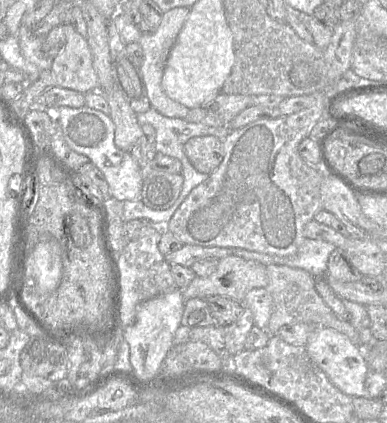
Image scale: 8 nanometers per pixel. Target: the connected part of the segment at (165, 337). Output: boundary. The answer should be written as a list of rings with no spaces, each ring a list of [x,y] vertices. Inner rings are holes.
[[[178,288],[137,306],[135,321],[124,329],[123,339],[130,348],[132,376],[138,385],[143,386],[158,379],[164,358],[172,347],[176,331],[181,325],[183,311],[184,298],[182,290]]]

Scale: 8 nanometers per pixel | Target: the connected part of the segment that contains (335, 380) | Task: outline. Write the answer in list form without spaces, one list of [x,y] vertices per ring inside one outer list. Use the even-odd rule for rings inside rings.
[[[317,326],[310,333],[305,348],[312,362],[326,374],[330,382],[340,391],[351,397],[364,396],[365,380],[370,370],[365,351],[361,346],[335,329]]]

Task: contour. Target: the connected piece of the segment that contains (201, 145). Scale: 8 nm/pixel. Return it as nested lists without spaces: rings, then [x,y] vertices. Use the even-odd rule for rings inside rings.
[[[214,135],[192,137],[185,143],[184,152],[198,172],[209,175],[224,159],[222,139]]]

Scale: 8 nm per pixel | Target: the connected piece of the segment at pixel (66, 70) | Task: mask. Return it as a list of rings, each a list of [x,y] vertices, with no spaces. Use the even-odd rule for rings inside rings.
[[[63,24],[65,47],[53,59],[51,70],[56,86],[83,94],[98,90],[98,76],[86,38],[70,24]]]

